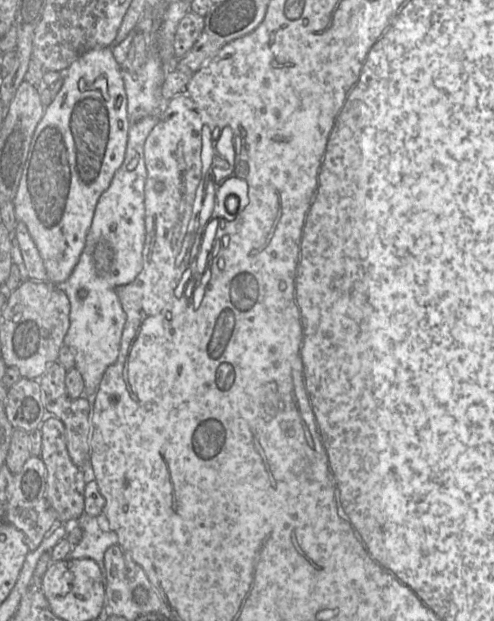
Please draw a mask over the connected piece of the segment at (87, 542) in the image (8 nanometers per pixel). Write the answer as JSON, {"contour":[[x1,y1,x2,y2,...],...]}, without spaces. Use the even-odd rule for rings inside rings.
{"contour":[[83,513,74,523,82,530,82,539,73,546,64,560,92,559,100,568,105,582,106,570,104,554,113,545,118,544,118,536,113,531,104,532,100,529,96,517]]}

